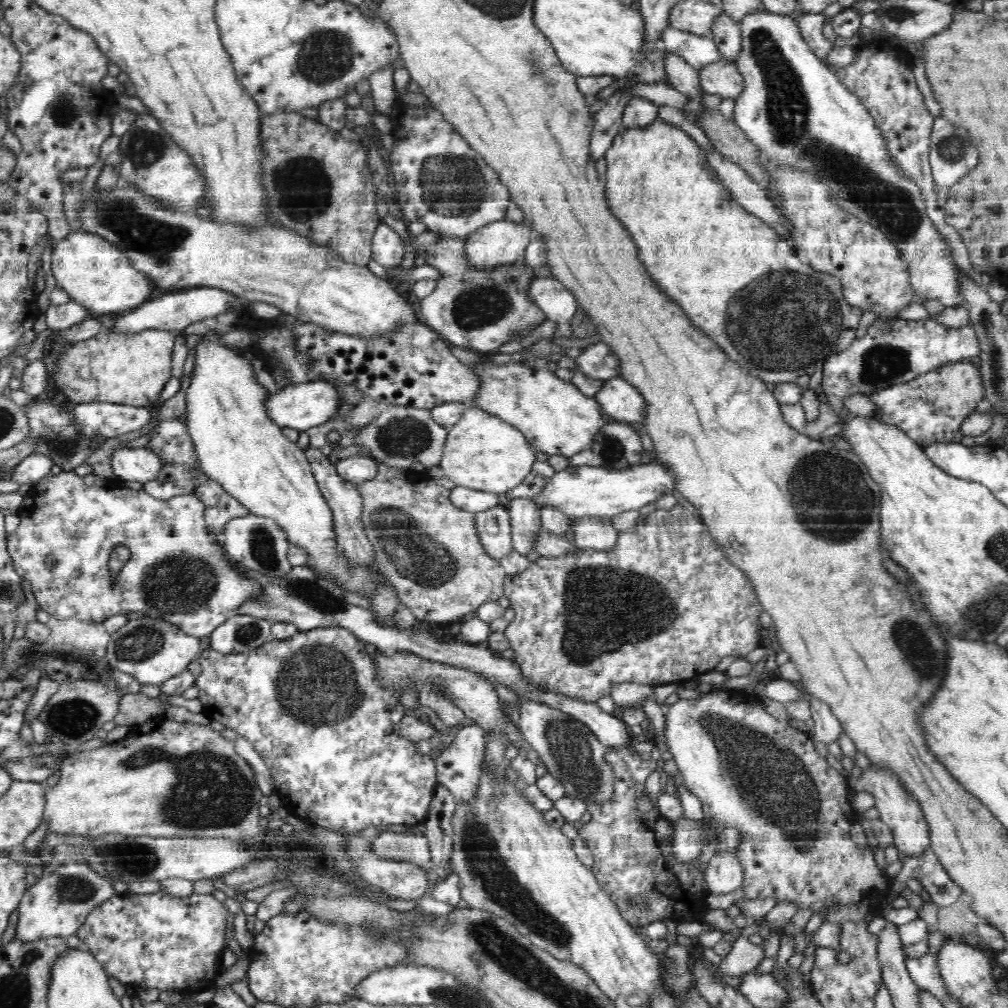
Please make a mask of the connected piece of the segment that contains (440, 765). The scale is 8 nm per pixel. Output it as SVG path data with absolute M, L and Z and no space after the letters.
M476 723L461 727L455 732L453 742L435 759L437 783L448 787L456 802L468 802L475 796L475 788L479 783L479 769L482 766L482 756L485 756L486 731Z

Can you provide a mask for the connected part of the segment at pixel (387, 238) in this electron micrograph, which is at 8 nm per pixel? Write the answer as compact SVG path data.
M381 222L373 236L371 258L384 266L387 271L393 271L400 267L405 246L402 238L386 223Z

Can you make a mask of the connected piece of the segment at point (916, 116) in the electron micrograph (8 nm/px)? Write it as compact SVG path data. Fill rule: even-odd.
M876 35L870 42L856 48L855 54L853 62L835 70L836 76L866 105L878 128L881 128L882 135L888 142L889 152L893 154L901 171L921 187L929 218L952 246L954 261L958 268L973 282L982 286L982 275L974 271L966 245L954 228L945 223L946 213L943 211L943 206L948 201L949 191L935 184L929 165L931 132L935 117L926 110L924 96L916 86L916 78L912 74L912 56L905 46L900 46L896 42L893 44L888 37L881 40Z

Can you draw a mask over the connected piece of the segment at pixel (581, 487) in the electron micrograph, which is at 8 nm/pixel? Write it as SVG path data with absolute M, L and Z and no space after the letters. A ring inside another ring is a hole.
M650 462L650 464L632 465L627 469L608 469L600 466L569 466L560 472L554 474L549 482L547 482L539 496L534 501L541 510L543 506L550 505L558 511L562 511L572 522L574 519L582 518L583 516L592 516L598 519L611 518L626 512L627 510L637 510L645 504L657 501L666 494L671 494L676 488L676 476L672 474L670 467Z

